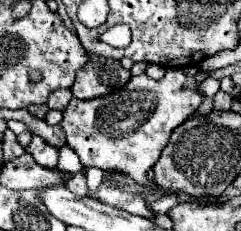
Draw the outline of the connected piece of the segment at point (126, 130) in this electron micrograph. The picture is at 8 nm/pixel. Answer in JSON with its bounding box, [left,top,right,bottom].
[60,67,206,187]

